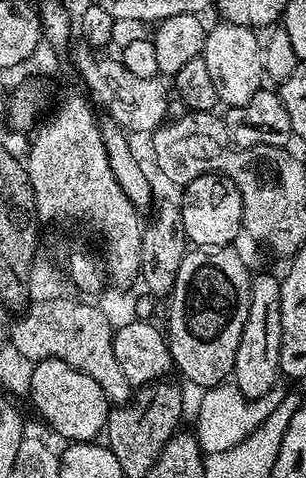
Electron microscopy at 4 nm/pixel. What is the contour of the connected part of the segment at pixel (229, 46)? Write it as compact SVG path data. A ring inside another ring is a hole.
M218 21L206 33L206 44L200 58L208 65L208 73L212 77L212 85L216 85L218 102L229 109L236 105L245 105L257 91L263 90L263 40L253 27L236 25Z

